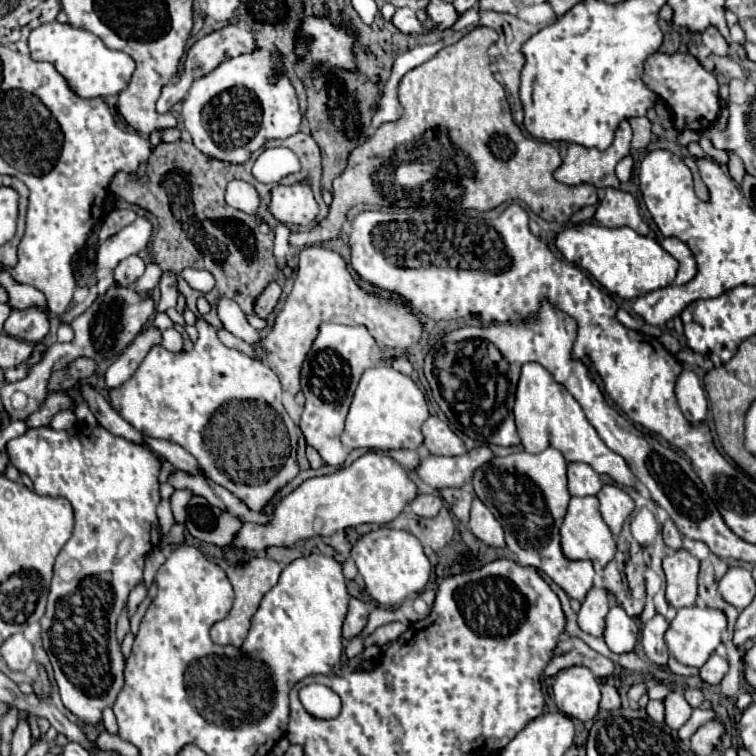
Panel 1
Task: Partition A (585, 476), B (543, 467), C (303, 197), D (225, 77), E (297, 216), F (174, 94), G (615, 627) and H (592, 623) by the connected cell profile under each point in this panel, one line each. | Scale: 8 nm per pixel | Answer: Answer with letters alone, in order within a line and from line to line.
A
B
C E
D
F
G
H

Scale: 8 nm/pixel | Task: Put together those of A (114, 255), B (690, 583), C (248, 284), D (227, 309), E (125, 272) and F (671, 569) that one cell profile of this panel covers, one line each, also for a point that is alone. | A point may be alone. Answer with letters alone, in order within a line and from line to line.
A
B F
C
D
E

